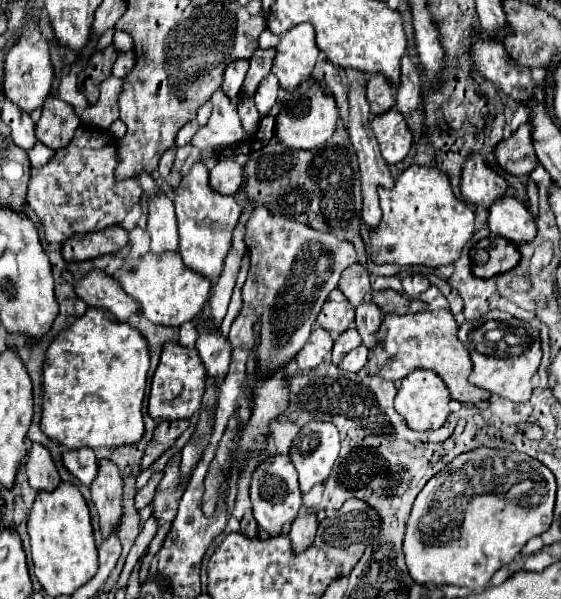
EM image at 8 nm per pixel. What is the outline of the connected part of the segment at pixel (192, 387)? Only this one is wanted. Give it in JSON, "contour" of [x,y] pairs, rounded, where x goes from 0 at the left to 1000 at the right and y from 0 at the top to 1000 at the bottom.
{"contour":[[[294,573],[287,603],[280,619],[269,633],[269,656],[266,656],[266,693],[273,699],[340,699],[355,683],[365,656],[365,613],[351,589],[351,583],[326,579],[319,573]]]}

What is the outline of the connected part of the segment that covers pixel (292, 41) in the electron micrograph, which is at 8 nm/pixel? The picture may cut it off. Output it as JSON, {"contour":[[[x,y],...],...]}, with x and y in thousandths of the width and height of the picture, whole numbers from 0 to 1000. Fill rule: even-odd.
{"contour":[[[537,38],[501,58],[483,122],[494,125],[504,149],[529,149],[529,142],[554,129],[569,82],[561,75],[561,48]]]}

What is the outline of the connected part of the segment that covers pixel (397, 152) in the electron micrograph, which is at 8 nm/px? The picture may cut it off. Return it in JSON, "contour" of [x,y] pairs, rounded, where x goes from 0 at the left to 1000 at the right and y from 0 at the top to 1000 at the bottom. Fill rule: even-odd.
{"contour":[[[701,179],[683,192],[668,192],[661,199],[661,215],[672,229],[679,259],[690,272],[704,275],[722,265],[729,255],[736,225],[722,205],[722,195]]]}

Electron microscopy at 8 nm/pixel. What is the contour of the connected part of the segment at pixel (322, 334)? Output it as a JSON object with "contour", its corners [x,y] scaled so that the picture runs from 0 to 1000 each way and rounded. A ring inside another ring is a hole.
{"contour":[[[572,546],[558,549],[551,569],[544,573],[544,583],[537,583],[526,596],[533,616],[558,616],[569,606],[576,606],[586,596],[590,579],[594,579],[594,566],[590,566],[586,553],[572,549]]]}

